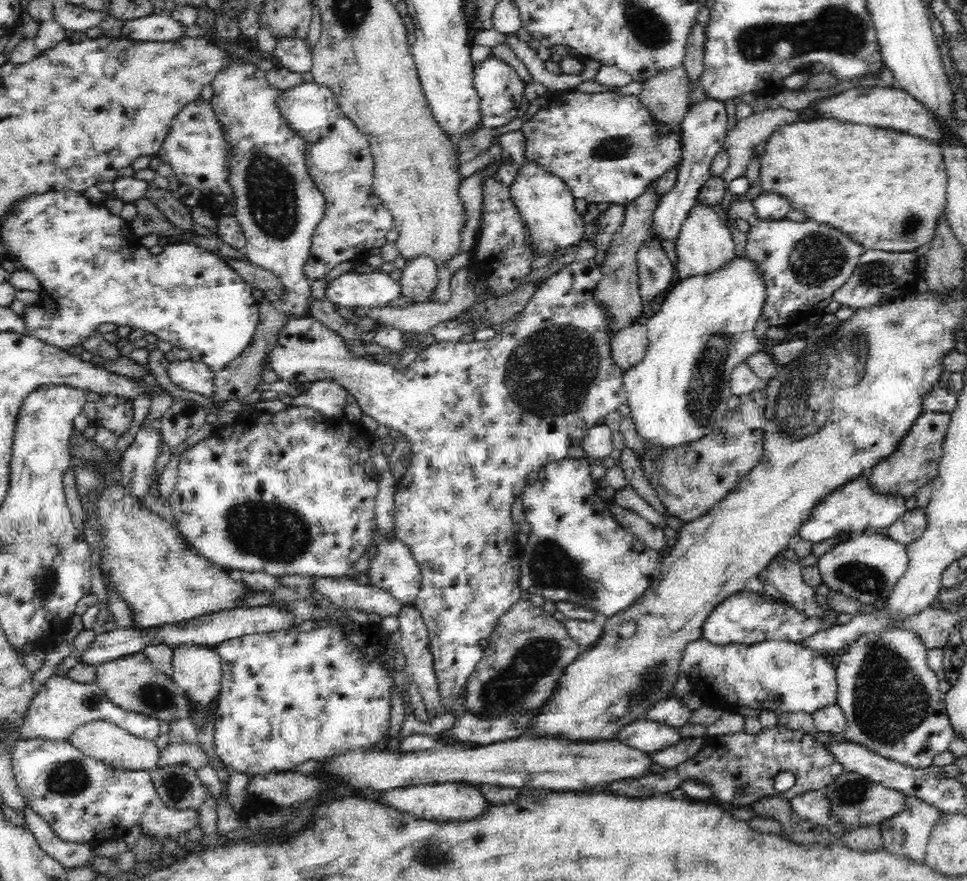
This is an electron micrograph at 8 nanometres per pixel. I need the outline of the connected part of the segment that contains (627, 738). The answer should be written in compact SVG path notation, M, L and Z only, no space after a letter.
M644 718L628 723L615 734L616 740L650 754L674 746L681 738L676 727Z

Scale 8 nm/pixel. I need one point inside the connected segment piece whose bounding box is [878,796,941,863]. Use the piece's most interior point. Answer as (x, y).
(907, 834)

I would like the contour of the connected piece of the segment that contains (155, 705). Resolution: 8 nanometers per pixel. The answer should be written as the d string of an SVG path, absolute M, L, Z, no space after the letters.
M141 651L96 666L79 663L68 670L66 676L76 682L96 683L108 695L110 702L124 710L147 714L161 721L192 719L190 700L186 698L186 693L173 677L159 671Z

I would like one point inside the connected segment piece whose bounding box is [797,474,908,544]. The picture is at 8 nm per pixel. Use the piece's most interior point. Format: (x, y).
(855, 506)

